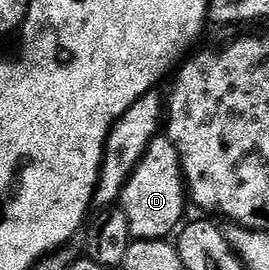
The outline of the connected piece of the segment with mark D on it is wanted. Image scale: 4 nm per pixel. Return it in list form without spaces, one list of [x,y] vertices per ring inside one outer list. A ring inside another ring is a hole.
[[[157,136],[150,140],[150,148],[146,148],[138,168],[126,180],[120,193],[118,205],[126,212],[126,220],[130,220],[133,239],[154,242],[175,235],[185,221],[184,202],[186,206],[184,166],[180,162],[178,148],[166,136]]]

